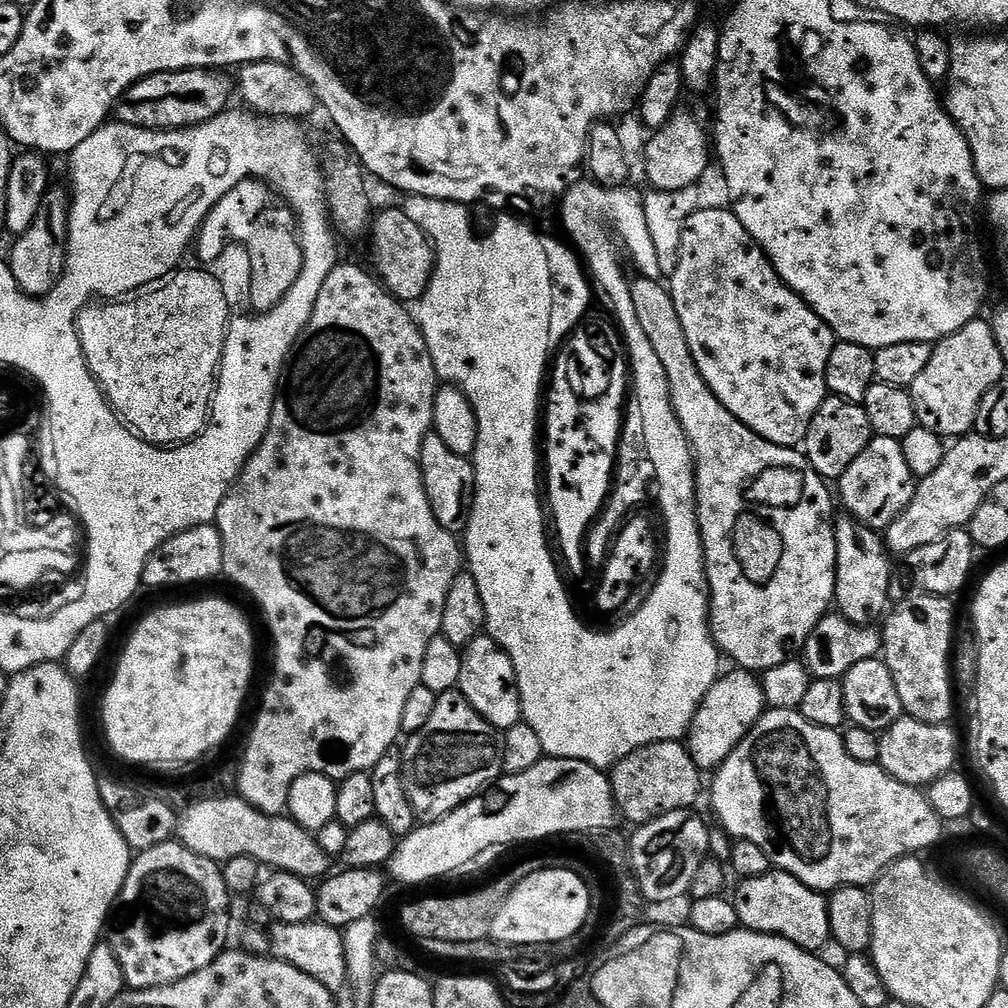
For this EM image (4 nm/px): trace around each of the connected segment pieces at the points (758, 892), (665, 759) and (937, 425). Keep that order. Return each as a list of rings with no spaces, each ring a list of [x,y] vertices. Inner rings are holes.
[[[765,870],[758,876],[749,876],[741,879],[740,900],[738,899],[738,908],[742,913],[749,929],[757,932],[771,932],[778,936],[784,936],[787,940],[794,940],[801,948],[809,950],[820,950],[824,943],[829,943],[832,927],[828,917],[828,901],[822,895],[819,896],[808,884],[803,884],[796,876],[791,876],[788,872],[772,872]]]
[[[659,740],[654,744],[648,744],[637,752],[631,752],[626,758],[617,760],[610,772],[612,794],[616,798],[619,811],[623,815],[625,812],[628,816],[644,816],[640,818],[668,812],[671,808],[692,808],[704,788],[704,777],[705,773],[695,764],[687,743],[678,740]]]
[[[987,319],[972,320],[957,332],[945,336],[933,347],[930,362],[926,362],[922,374],[918,374],[910,386],[919,427],[928,428],[941,438],[959,438],[971,433],[982,394],[1005,379],[1004,368],[1006,361],[998,350],[996,335]]]

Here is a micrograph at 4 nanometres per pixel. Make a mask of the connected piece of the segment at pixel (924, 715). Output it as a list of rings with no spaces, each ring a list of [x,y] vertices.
[[[936,596],[936,602],[920,616],[918,626],[910,626],[906,610],[897,603],[898,614],[890,614],[894,618],[894,626],[885,619],[882,624],[883,662],[890,662],[889,670],[894,670],[894,682],[898,682],[898,694],[902,694],[902,706],[911,719],[921,720],[927,724],[948,724],[952,716],[952,672],[948,669],[948,655],[952,652],[952,603],[946,596]]]

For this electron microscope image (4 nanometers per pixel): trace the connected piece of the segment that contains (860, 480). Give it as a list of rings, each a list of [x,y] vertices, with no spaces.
[[[873,435],[858,458],[854,458],[854,462],[850,462],[848,469],[841,474],[838,487],[838,500],[844,503],[843,511],[864,526],[871,525],[874,522],[871,520],[879,516],[893,518],[899,515],[910,502],[914,487],[914,477],[904,457],[903,443],[894,438]]]

